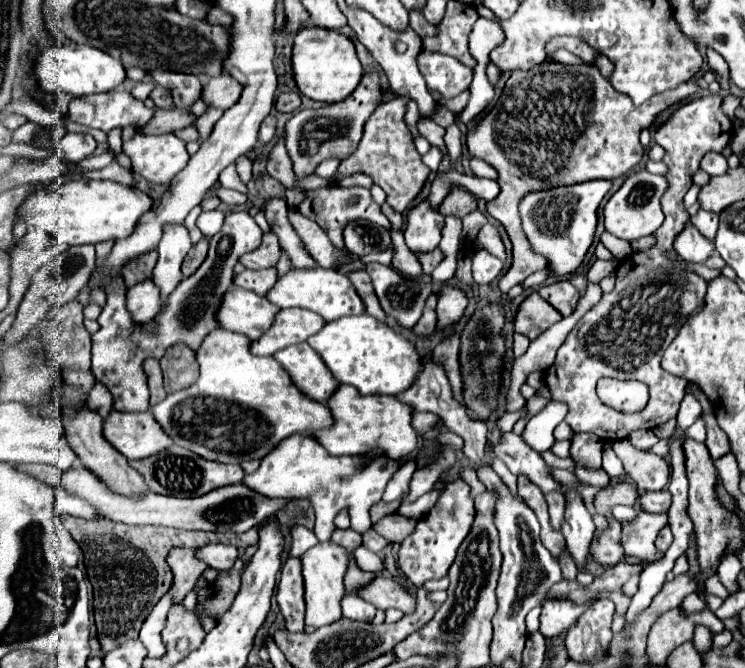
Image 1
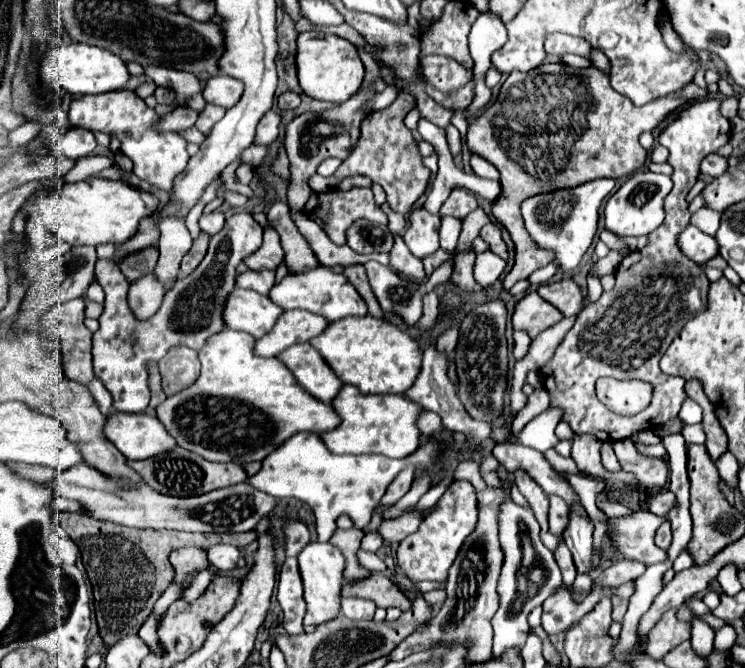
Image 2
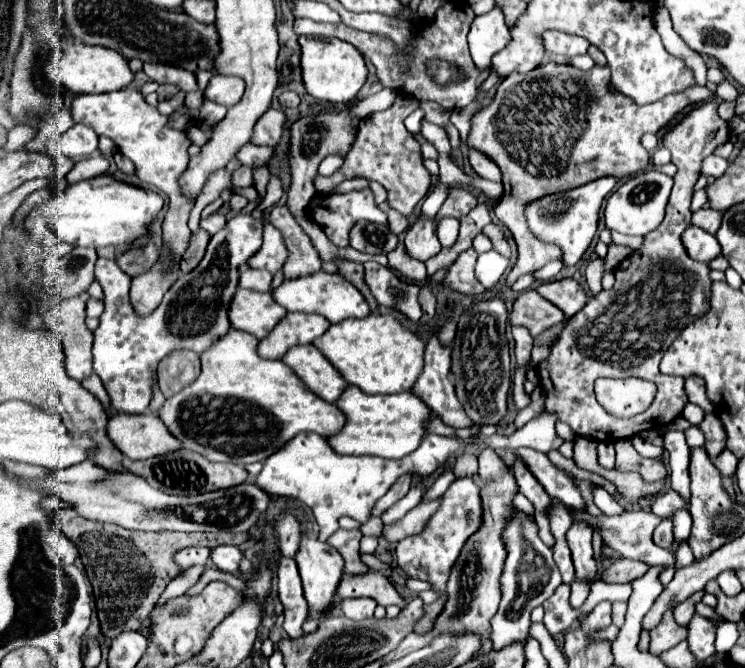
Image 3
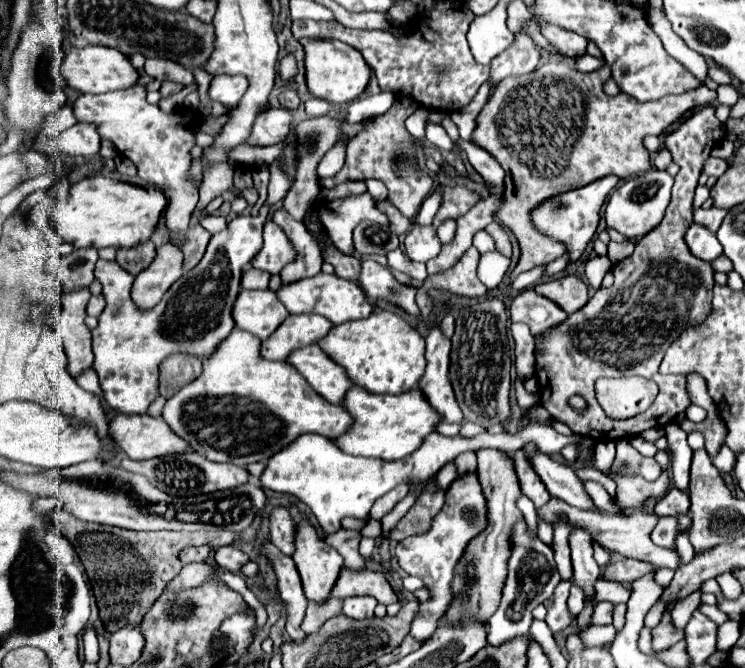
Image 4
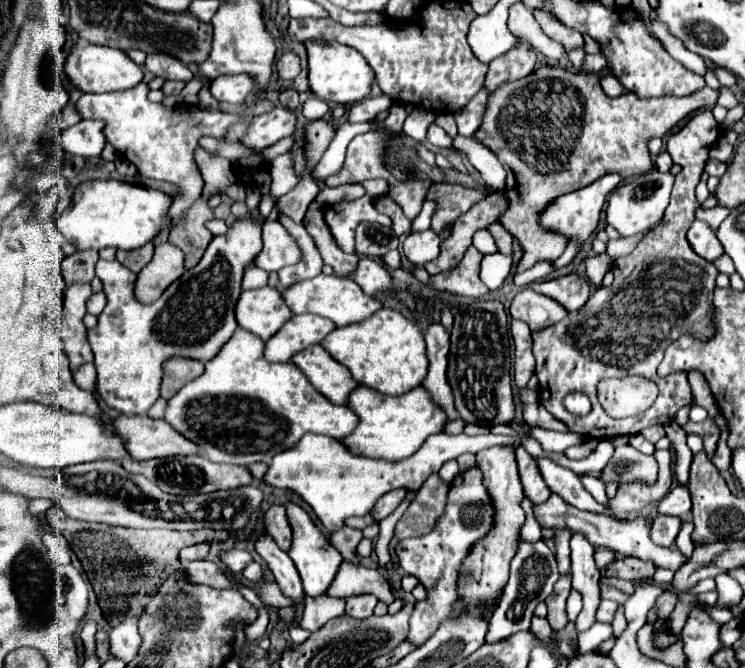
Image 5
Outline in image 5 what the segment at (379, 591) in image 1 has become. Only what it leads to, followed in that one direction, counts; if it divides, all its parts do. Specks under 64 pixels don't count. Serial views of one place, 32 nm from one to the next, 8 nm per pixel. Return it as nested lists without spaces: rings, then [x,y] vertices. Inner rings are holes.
[[[344,562],[328,590],[328,596],[348,598],[356,594],[374,594],[384,604],[394,602],[392,588],[378,570],[370,570],[366,566],[352,566]]]

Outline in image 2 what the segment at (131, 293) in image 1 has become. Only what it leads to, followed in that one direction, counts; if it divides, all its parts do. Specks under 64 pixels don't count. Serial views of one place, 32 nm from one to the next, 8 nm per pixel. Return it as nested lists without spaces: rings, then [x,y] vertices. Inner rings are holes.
[[[148,274],[130,284],[128,306],[132,308],[132,314],[140,320],[154,316],[162,304],[162,298],[164,298],[164,288],[154,274]]]

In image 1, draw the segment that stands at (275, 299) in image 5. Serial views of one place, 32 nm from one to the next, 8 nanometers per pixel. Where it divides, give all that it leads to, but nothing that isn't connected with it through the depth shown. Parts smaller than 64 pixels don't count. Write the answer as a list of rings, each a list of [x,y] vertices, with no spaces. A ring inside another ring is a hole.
[[[230,288],[224,294],[216,318],[220,320],[220,328],[258,340],[270,328],[278,310],[280,308],[270,304],[264,296],[242,288]]]

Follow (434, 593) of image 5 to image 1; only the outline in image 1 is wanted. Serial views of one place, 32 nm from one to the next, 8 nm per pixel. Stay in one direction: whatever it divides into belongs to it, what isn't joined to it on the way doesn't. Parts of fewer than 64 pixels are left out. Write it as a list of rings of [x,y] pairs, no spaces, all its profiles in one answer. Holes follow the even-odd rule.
[[[456,478],[446,484],[438,502],[430,508],[430,512],[426,512],[418,520],[416,530],[400,544],[398,564],[400,564],[400,570],[404,572],[404,576],[416,588],[420,588],[428,580],[444,578],[448,574],[450,564],[456,558],[458,546],[470,532],[472,522],[474,522],[474,502],[470,498],[470,486],[462,478]]]

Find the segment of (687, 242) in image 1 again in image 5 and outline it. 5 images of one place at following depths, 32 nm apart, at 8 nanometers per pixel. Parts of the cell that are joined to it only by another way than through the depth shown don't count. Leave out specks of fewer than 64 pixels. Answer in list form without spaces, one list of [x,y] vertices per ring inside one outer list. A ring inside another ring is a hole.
[[[694,220],[694,224],[690,226],[686,238],[688,238],[692,250],[694,250],[698,256],[702,256],[704,260],[710,260],[710,262],[712,262],[712,260],[716,260],[718,256],[724,254],[722,244],[720,244],[720,240],[716,238],[716,232],[712,232],[712,230],[708,228],[708,224],[704,224],[704,222],[700,222],[700,220]]]

